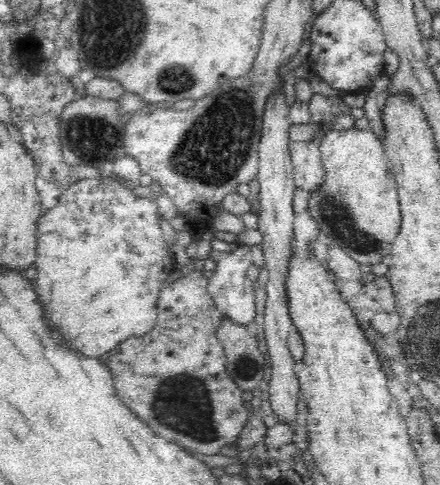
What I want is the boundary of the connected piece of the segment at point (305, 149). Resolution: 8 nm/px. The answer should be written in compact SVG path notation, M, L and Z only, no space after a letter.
M315 141L289 143L294 184L309 194L321 189L326 175L319 146Z

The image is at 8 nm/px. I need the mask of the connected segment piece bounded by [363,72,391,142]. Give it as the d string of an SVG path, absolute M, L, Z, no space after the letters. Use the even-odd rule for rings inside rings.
M382 72L370 86L363 106L365 116L369 120L368 128L380 142L383 142L386 136L386 129L382 120L382 110L384 110L384 104L386 104L386 99L388 98L388 84L390 83L391 78L386 77L384 72Z

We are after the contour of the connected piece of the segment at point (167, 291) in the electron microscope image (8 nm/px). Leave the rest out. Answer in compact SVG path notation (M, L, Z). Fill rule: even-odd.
M193 270L187 276L180 277L174 282L164 283L162 288L160 288L160 292L158 292L157 320L154 328L152 328L150 332L142 334L142 336L132 336L126 340L122 340L122 342L116 346L116 354L109 355L107 358L108 362L106 362L106 365L113 377L113 387L117 399L128 407L132 413L136 414L140 420L144 420L157 436L180 445L189 453L210 455L220 454L220 451L223 450L226 445L230 445L239 438L248 418L248 405L243 399L243 391L238 388L238 386L233 382L233 379L228 375L227 358L217 337L217 330L221 325L223 315L217 309L215 300L209 293L208 285L209 279L206 279L202 275L202 270Z

